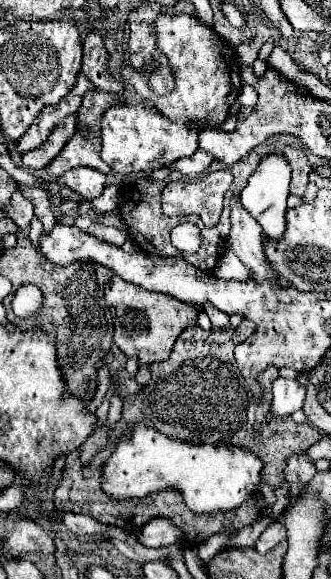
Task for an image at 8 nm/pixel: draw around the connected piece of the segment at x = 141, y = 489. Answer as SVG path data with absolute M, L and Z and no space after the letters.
M138 425L136 429L132 429L132 435L128 439L116 443L114 453L104 465L102 489L114 499L142 499L148 493L162 491L168 487L178 489L184 495L186 505L194 513L234 509L252 491L260 491L264 495L262 513L278 519L290 501L288 491L272 489L260 483L260 459L250 451L212 443L176 443L162 433L152 431L150 427Z

